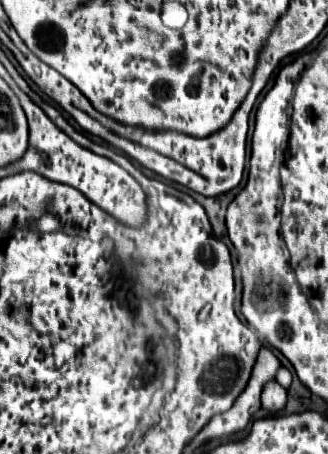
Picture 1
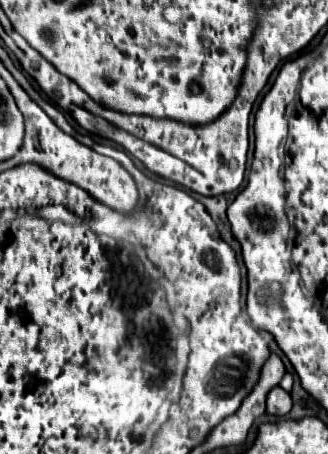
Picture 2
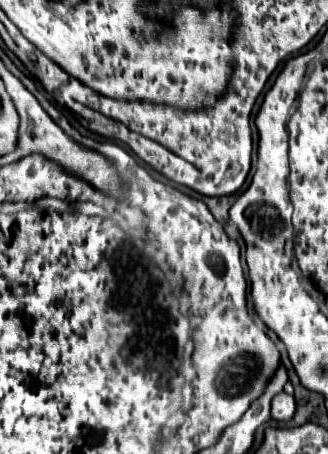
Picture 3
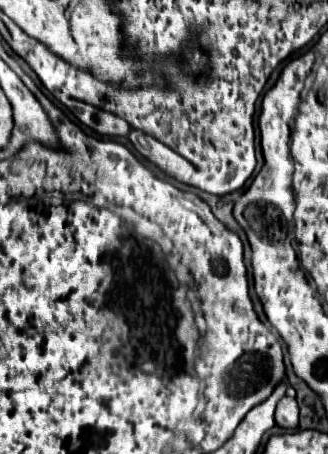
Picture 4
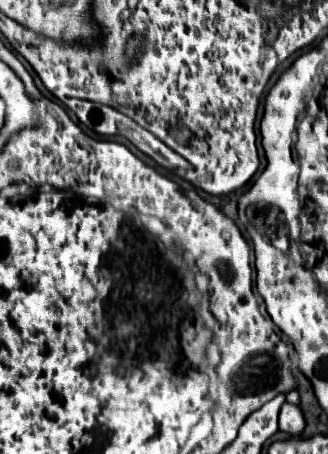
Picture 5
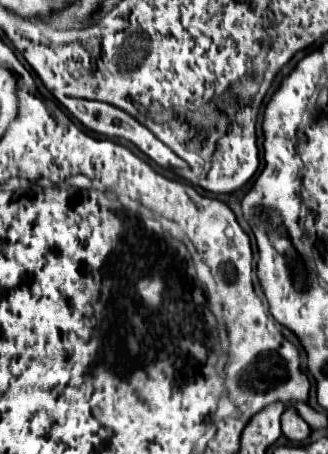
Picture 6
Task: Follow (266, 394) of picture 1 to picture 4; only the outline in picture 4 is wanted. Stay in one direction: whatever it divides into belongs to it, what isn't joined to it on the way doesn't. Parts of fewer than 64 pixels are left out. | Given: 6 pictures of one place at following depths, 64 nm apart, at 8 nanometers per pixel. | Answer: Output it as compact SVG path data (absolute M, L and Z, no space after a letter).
M284 396L276 404L276 424L282 428L296 428L298 426L298 404L294 398Z

